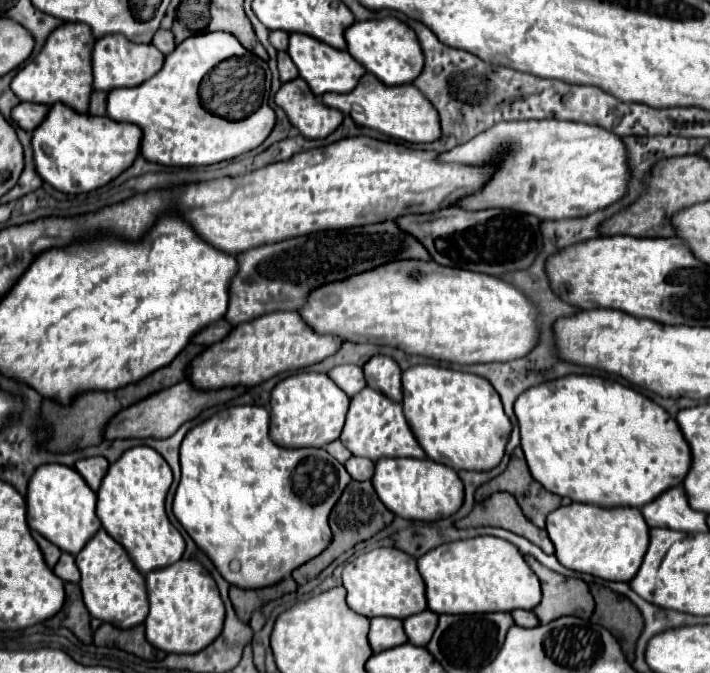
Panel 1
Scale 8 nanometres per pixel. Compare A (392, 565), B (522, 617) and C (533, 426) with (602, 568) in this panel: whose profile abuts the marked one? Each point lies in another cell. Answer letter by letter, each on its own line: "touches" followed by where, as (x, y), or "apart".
A: apart
B: apart
C: touches (606, 507)

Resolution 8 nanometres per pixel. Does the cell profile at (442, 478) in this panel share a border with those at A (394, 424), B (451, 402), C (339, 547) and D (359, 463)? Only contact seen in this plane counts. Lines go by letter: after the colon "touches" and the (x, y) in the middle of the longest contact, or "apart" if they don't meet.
A: touches (399, 457)
B: touches (441, 463)
C: touches (380, 499)
D: touches (373, 471)

